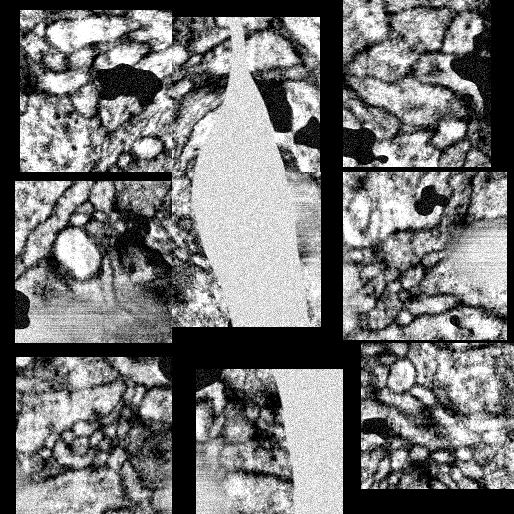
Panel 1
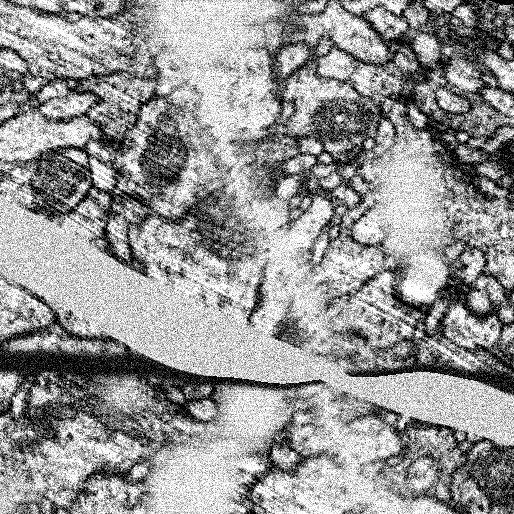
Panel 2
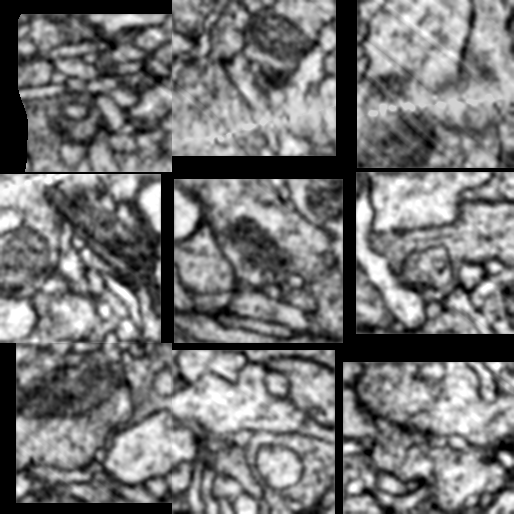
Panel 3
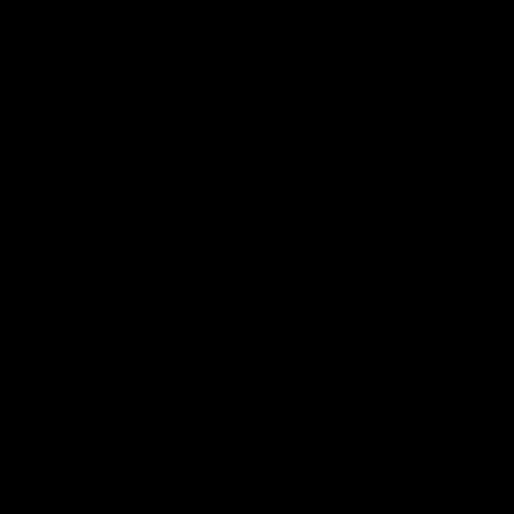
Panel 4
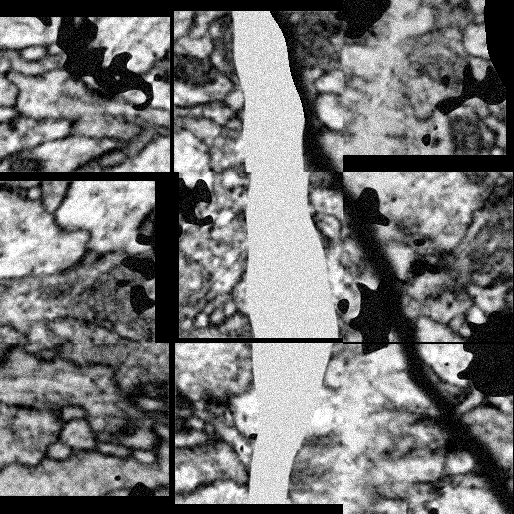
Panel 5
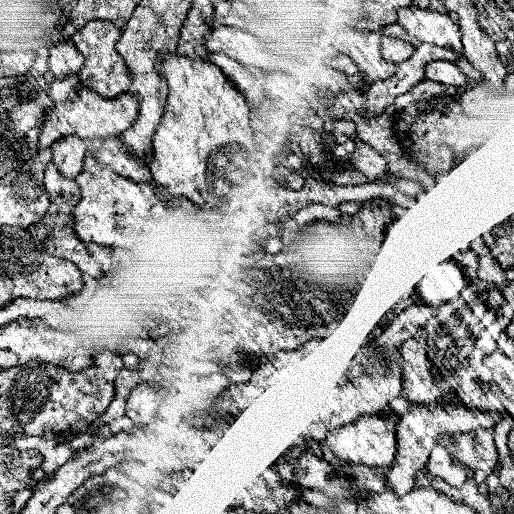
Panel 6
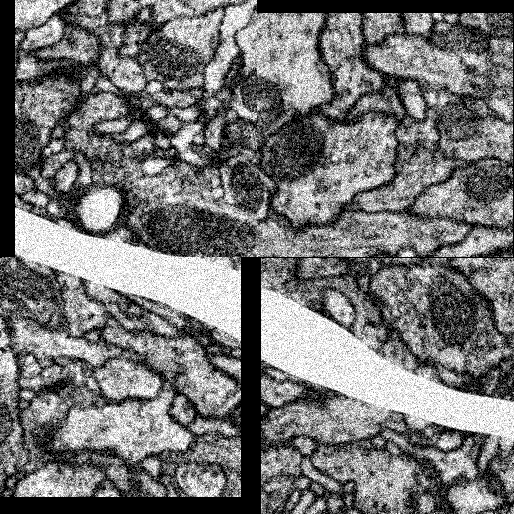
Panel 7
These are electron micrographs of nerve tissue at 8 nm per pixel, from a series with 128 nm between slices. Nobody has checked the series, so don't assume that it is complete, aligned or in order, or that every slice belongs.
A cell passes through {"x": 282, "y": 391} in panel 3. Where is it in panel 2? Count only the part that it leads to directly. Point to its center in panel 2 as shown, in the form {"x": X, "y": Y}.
{"x": 281, "y": 452}

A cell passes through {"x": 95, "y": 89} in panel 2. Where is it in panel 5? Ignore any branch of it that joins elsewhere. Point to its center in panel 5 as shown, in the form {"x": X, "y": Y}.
{"x": 55, "y": 95}

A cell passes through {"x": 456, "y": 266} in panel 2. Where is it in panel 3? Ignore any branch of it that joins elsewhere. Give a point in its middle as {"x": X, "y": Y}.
{"x": 125, "y": 185}

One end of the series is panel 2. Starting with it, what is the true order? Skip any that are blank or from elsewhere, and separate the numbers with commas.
2, 3, 7, 6, 1, 5

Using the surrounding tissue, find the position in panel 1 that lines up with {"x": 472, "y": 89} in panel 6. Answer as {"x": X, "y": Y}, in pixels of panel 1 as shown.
{"x": 27, "y": 97}

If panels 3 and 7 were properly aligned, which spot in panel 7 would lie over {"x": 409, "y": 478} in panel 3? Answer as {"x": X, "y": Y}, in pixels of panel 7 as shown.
{"x": 349, "y": 469}

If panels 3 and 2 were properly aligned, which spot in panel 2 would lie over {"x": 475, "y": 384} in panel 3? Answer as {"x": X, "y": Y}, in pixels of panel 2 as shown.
{"x": 111, "y": 432}

